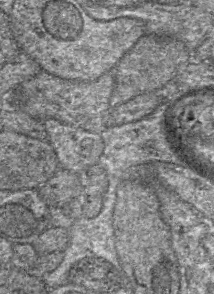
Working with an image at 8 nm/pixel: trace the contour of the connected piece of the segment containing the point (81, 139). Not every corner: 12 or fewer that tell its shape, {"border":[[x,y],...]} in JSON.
{"border":[[53,118],[43,124],[59,168],[98,163],[101,133]]}

